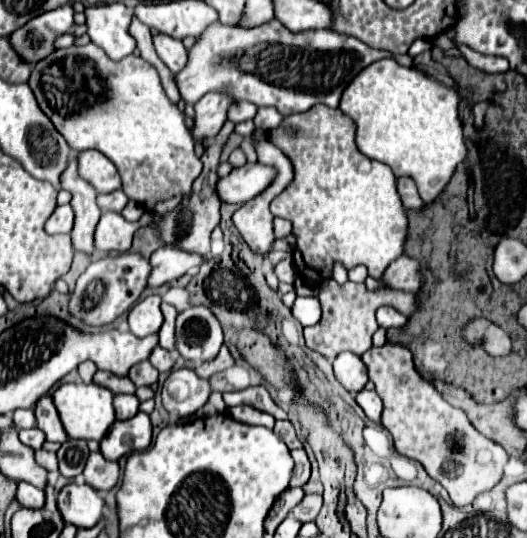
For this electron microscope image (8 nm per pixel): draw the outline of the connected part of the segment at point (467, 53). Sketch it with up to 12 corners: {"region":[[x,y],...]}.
{"region":[[456,44],[462,56],[484,72],[506,72],[508,60],[502,56],[478,54]]}

